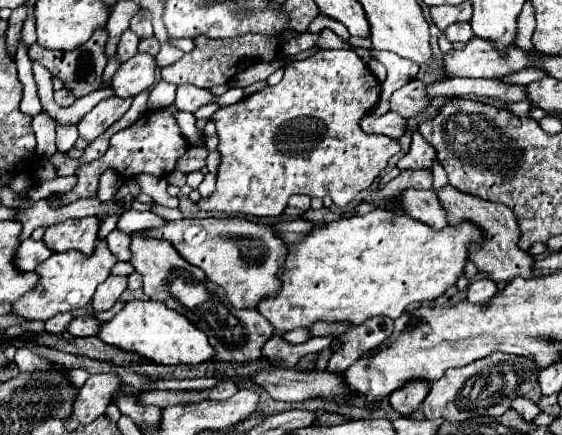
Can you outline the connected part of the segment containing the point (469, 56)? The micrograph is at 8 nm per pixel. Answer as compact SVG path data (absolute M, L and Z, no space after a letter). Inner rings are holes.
M473 36L465 48L443 54L441 70L447 78L501 78L509 72L529 68L529 62L537 56L541 54L533 52L527 56L515 46L507 58L499 58L499 54L491 50L491 42L483 42L483 38Z

